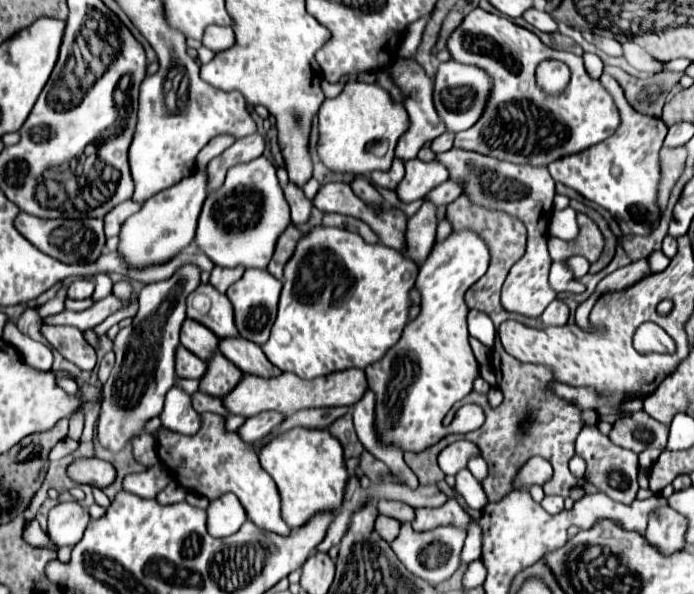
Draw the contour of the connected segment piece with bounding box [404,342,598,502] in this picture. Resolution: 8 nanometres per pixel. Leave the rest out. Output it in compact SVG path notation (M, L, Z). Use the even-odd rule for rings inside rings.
M496 342L494 348L492 348L492 368L496 372L498 388L504 394L502 404L498 408L490 408L486 396L472 392L462 402L458 402L446 416L446 426L448 426L452 422L454 412L462 404L468 404L468 402L478 404L478 406L482 406L482 410L486 414L486 422L478 430L472 430L472 432L466 432L466 434L450 434L450 436L442 438L438 444L430 446L422 452L404 452L404 462L416 472L420 484L436 484L436 482L442 480L442 470L434 470L436 456L448 444L464 438L464 440L476 442L476 446L482 450L484 460L490 466L488 478L484 480L484 492L486 492L490 502L498 502L504 494L514 490L512 480L514 480L518 468L526 460L530 460L532 456L542 456L554 466L554 478L544 484L546 494L558 494L558 496L564 496L564 498L572 496L574 500L578 500L578 494L572 492L574 486L580 486L582 494L598 492L590 482L586 482L584 478L572 476L570 470L568 470L568 460L574 454L576 436L578 436L578 432L582 430L584 424L580 420L580 410L578 408L574 408L566 400L562 400L562 398L558 398L558 396L546 390L546 382L552 380L552 372L544 366L538 366L538 364L518 362L514 356L506 354L506 350L502 348L500 342ZM514 398L518 398L518 400L514 400Z

